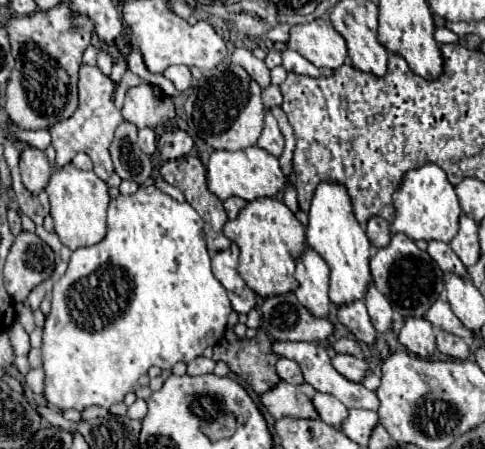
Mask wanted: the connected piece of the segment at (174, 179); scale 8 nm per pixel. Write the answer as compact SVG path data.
M180 157L180 159L172 159L172 161L166 161L160 169L160 175L166 183L178 187L186 201L198 211L198 215L204 219L204 233L206 233L206 241L208 241L208 251L210 253L216 253L216 251L222 251L222 249L228 249L230 247L230 239L222 233L222 227L224 223L228 221L228 217L224 215L224 207L222 207L222 201L208 191L208 181L206 181L206 167L202 165L202 161L198 157Z

